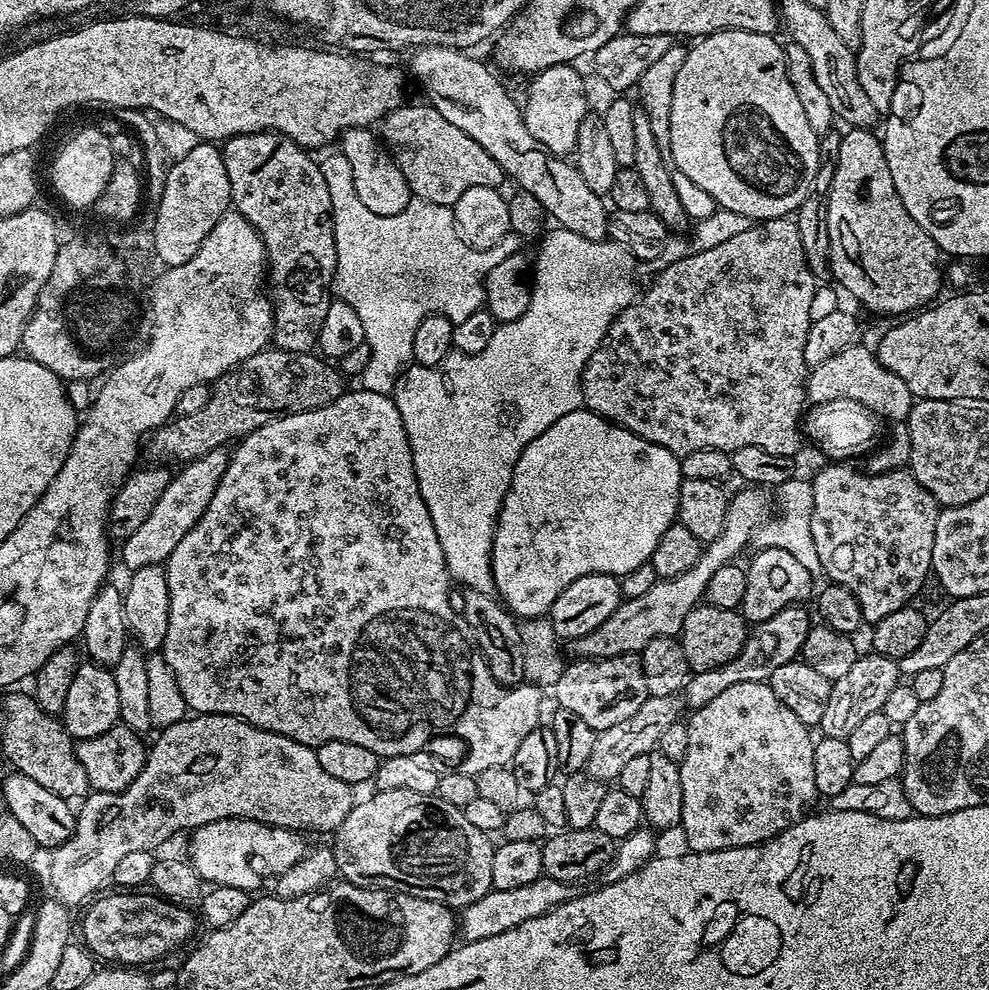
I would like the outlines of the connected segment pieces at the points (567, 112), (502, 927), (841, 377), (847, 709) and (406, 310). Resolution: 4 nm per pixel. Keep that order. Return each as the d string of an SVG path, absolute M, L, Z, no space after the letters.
M555 64L535 73L528 84L528 97L522 100L526 130L546 151L561 158L575 153L578 142L578 126L589 115L588 96L584 93L584 80L572 64Z
M549 876L530 882L530 886L518 886L518 890L498 890L493 888L478 902L468 904L458 916L458 932L465 941L494 938L494 934L502 934L522 922L530 922L530 918L545 916L551 908L565 904L574 895L573 885L563 884Z
M857 342L834 354L834 358L826 358L818 367L808 374L806 396L812 404L830 402L834 398L854 398L854 402L862 402L862 406L870 406L877 416L888 422L907 421L914 403L910 386L898 378L898 374L890 374L886 366L876 357L871 347L863 348L863 343Z
M869 651L867 655L857 655L850 671L834 681L830 690L830 702L826 702L826 714L822 714L822 722L818 725L823 735L847 740L850 733L868 715L879 712L890 695L890 690L894 690L894 686L901 683L902 673L897 661L874 651Z
M340 150L332 151L327 153L329 156L325 160L319 161L322 178L326 178L326 186L330 190L336 243L336 273L332 276L332 288L335 299L354 306L354 314L358 314L362 321L364 339L370 346L370 352L386 352L386 336L402 336L402 320L416 320L418 304L468 304L468 290L478 290L478 282L484 282L502 258L510 258L517 252L517 245L509 242L480 251L466 246L458 236L452 209L446 204L412 198L401 213L390 217L366 210L355 194L355 182L346 157Z

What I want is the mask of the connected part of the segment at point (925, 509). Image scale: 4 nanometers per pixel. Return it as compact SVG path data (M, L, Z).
M828 462L825 468L821 470L817 476L811 477L812 493L814 494L814 510L810 514L810 535L814 538L814 550L818 550L818 562L822 569L823 575L827 577L831 583L846 586L846 590L850 590L850 594L854 594L854 598L858 598L858 606L862 606L862 614L865 621L869 625L874 626L882 618L886 618L886 614L894 614L894 610L902 610L909 607L911 596L916 596L920 592L920 587L927 580L930 580L932 571L932 555L934 554L934 530L938 526L938 518L940 517L941 505L936 503L936 499L930 494L930 490L926 490L918 482L918 478L914 478L914 474L908 468L899 468L893 472L877 472L869 474L867 471L852 468L848 462Z

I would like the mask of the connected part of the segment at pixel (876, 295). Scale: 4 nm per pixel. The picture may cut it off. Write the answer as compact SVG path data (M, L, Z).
M848 128L845 133L836 148L836 169L832 172L832 185L826 191L830 226L830 276L837 280L835 283L845 293L848 291L862 307L872 312L896 316L892 318L915 313L931 305L941 295L942 268L936 265L936 259L941 259L942 253L936 247L934 238L930 238L930 234L926 234L926 230L922 230L922 226L910 218L906 206L902 206L894 178L890 178L890 166L886 166L881 137L877 133L875 136L875 131L867 128Z

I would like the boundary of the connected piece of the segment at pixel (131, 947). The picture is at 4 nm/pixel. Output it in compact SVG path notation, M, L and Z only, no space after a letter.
M150 892L113 893L91 901L82 920L81 939L97 959L136 968L164 957L191 936L196 916L189 907L173 904Z

